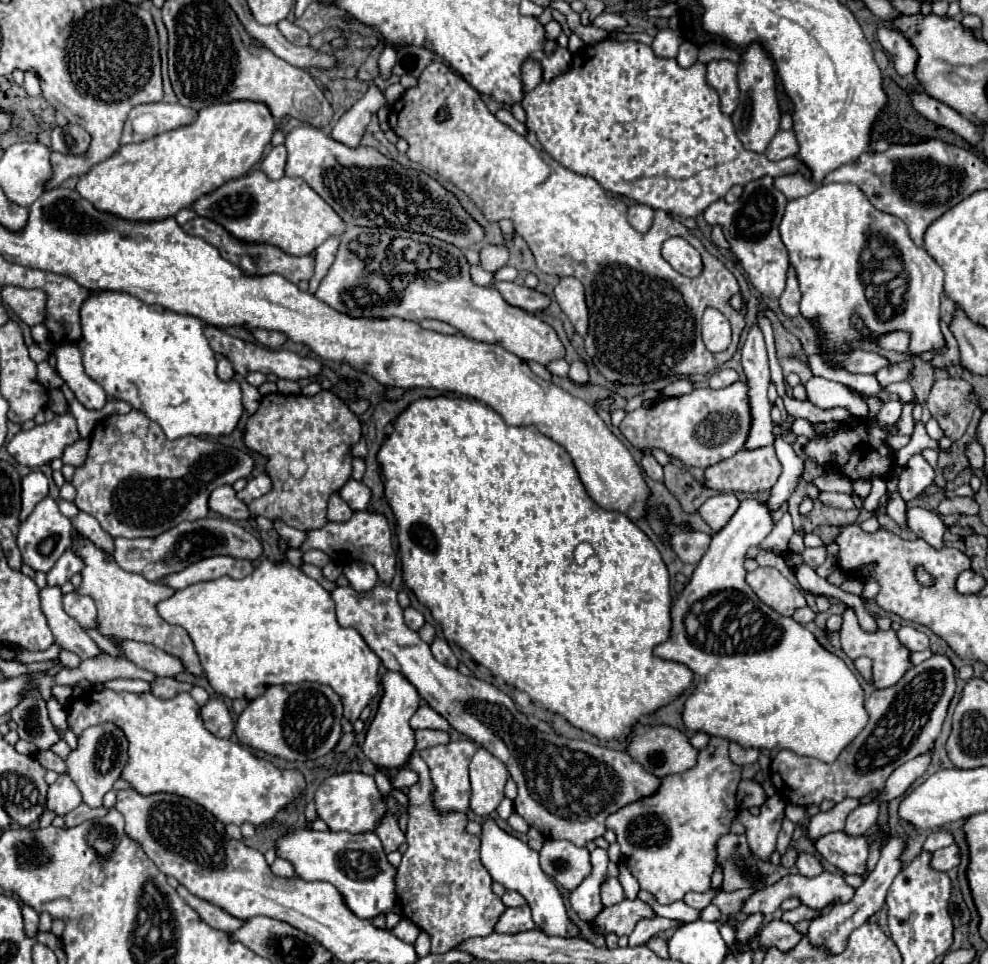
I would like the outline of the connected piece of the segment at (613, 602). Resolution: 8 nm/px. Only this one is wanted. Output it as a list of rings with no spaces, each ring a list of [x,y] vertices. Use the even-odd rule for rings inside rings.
[[[418,398],[394,422],[392,434],[378,452],[378,464],[384,476],[384,494],[398,520],[398,542],[404,584],[426,604],[434,620],[442,626],[448,642],[466,650],[474,662],[484,664],[508,684],[526,692],[534,702],[542,702],[548,710],[562,714],[576,728],[594,734],[600,740],[624,740],[634,722],[642,714],[652,714],[694,680],[690,668],[678,662],[654,658],[652,648],[662,644],[670,632],[670,576],[660,552],[652,540],[624,514],[602,510],[584,490],[568,452],[544,436],[536,426],[508,426],[490,406],[470,398]]]

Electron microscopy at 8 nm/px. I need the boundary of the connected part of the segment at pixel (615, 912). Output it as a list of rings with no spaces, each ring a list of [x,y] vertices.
[[[624,898],[622,902],[618,902],[610,908],[602,908],[592,922],[592,930],[598,936],[606,936],[610,932],[616,936],[630,936],[634,926],[642,918],[654,918],[654,916],[656,914],[654,914],[652,906],[642,902],[640,898],[634,898],[634,900]]]

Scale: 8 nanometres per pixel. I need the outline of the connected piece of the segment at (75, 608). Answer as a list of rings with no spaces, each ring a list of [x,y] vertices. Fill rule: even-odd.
[[[70,592],[64,596],[64,610],[82,626],[92,628],[96,626],[96,604],[90,596],[78,596],[76,592]]]

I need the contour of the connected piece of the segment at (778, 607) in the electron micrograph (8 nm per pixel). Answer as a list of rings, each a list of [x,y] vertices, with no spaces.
[[[758,568],[758,570],[754,570],[754,572],[750,572],[750,574],[746,576],[746,582],[748,582],[748,586],[754,590],[754,594],[756,594],[766,606],[770,606],[772,610],[776,610],[776,612],[782,614],[782,616],[792,616],[798,608],[804,608],[804,606],[806,606],[804,594],[802,594],[790,580],[786,580],[776,568]]]

